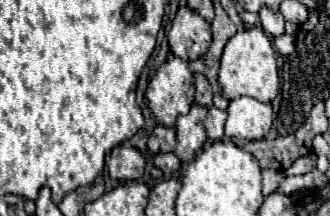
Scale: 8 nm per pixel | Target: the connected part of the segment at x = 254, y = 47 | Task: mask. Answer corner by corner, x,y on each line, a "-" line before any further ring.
243,29
237,31
225,45
221,55
221,69
219,69
219,85
223,89
223,95
231,101
241,95
255,97
257,101
273,101
279,93
279,75
277,75
277,63
271,47
271,39
263,33
263,29

